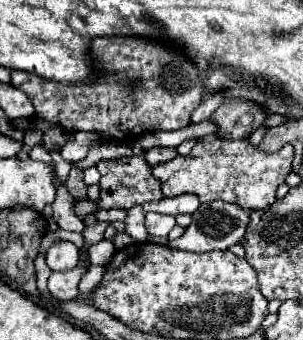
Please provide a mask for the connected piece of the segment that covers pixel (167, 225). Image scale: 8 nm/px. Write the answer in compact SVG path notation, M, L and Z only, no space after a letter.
M149 212L145 216L145 228L147 228L149 236L167 236L173 226L175 226L175 218L173 216L155 214L155 212Z

